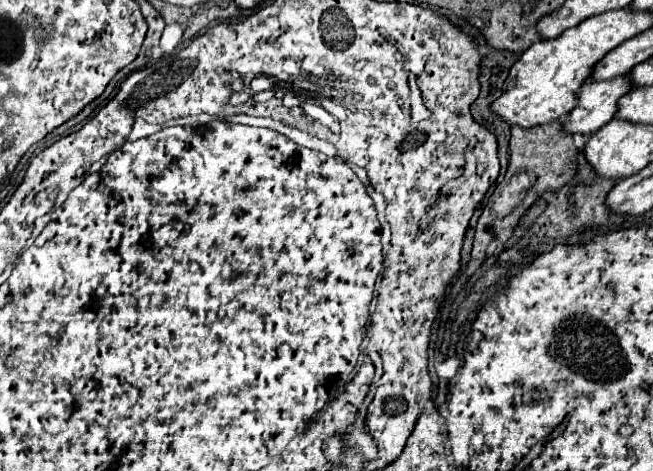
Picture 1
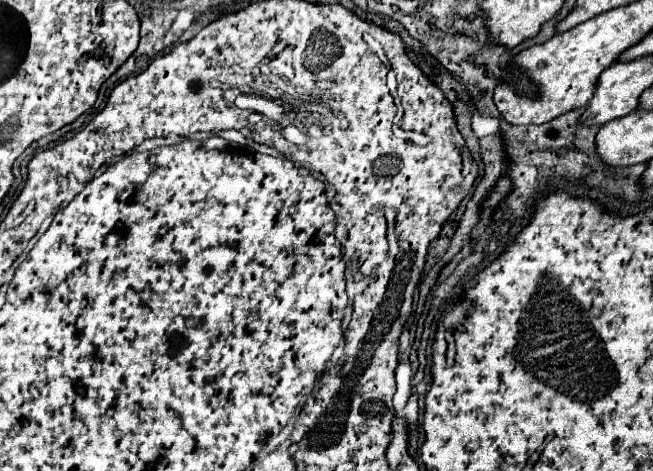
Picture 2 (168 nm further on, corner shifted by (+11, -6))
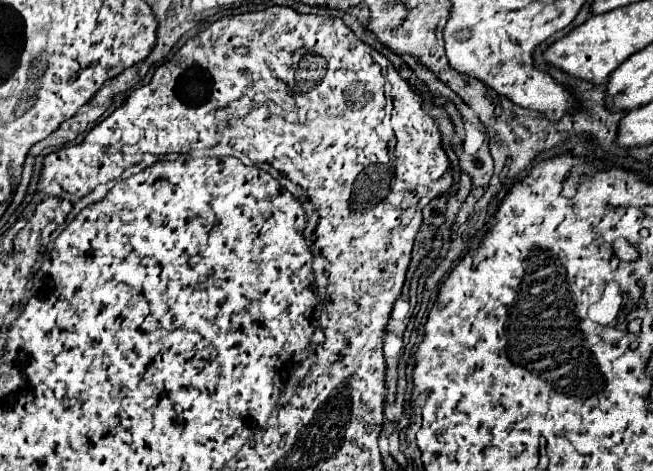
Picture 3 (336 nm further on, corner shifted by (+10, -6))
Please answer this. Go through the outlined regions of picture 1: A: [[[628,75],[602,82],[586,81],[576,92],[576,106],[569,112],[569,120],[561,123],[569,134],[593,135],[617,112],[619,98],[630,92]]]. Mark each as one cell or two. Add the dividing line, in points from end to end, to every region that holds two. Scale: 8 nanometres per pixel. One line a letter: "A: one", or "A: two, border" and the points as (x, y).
A: one

